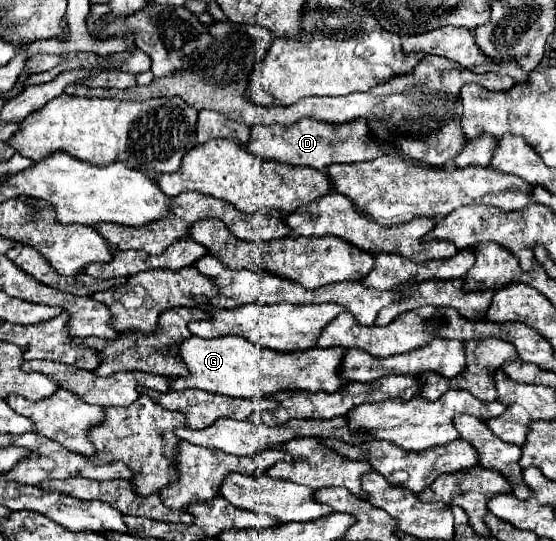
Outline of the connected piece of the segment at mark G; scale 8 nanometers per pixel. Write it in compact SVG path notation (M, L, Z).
M226 335L218 339L188 337L180 341L178 355L188 369L188 377L174 377L170 381L172 389L202 389L226 397L252 399L258 395L274 395L278 391L336 391L348 381L340 377L340 361L344 349L304 349L296 353L278 353L268 347L254 345L248 339Z

